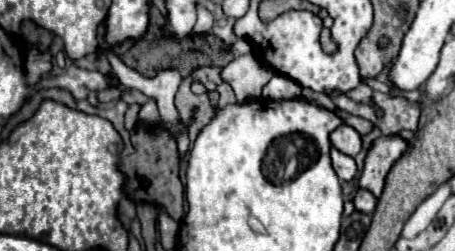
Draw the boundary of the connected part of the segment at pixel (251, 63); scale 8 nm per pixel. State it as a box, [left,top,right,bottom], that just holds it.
[222,55,274,101]

